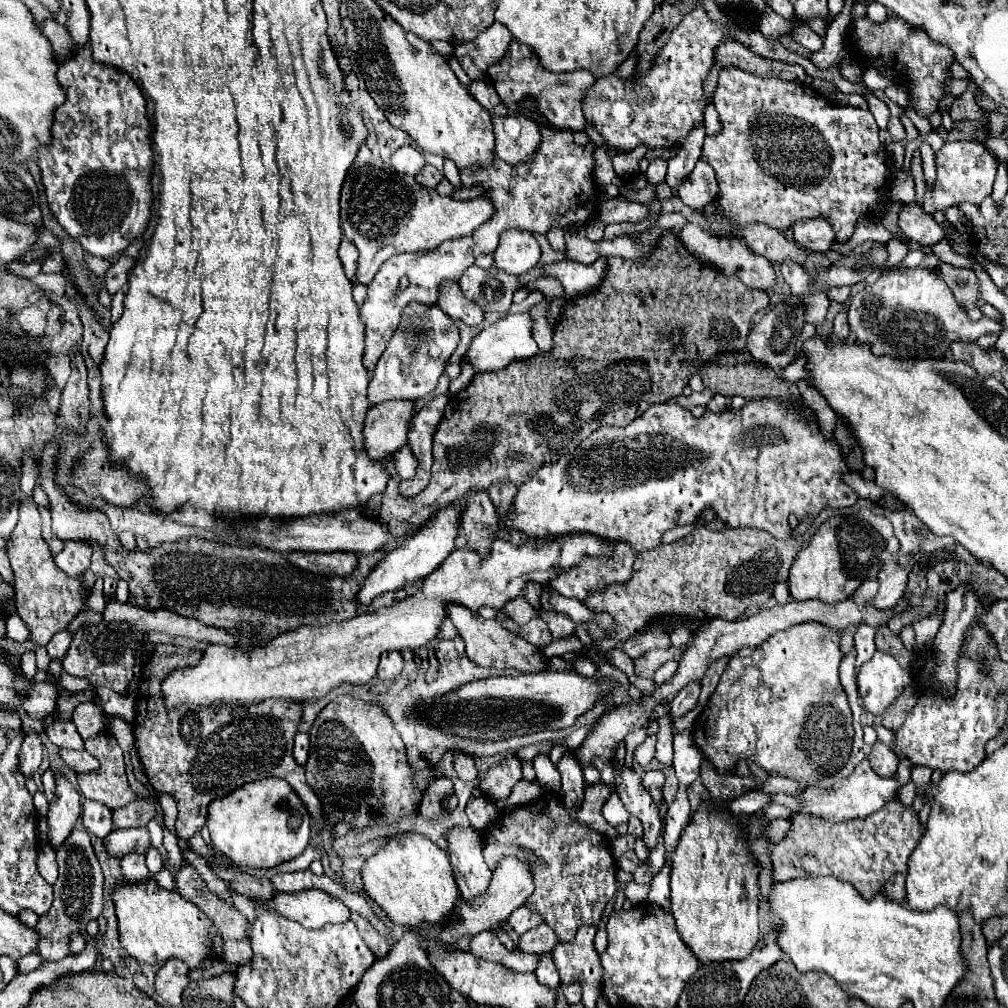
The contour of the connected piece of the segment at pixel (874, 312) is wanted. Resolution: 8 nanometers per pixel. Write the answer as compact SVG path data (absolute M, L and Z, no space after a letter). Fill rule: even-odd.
M899 269L889 275L879 277L869 289L859 291L853 295L849 303L849 327L855 335L855 341L859 345L869 345L871 353L877 357L897 357L897 359L943 359L945 351L953 341L975 341L985 333L1001 335L1003 329L1007 329L1003 323L997 323L989 317L983 317L981 323L969 321L965 313L961 313L961 307L957 305L953 293L949 293L949 287L937 279L937 275L931 269Z

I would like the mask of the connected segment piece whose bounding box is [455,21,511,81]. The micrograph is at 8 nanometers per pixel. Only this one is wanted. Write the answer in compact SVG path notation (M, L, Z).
M493 23L485 33L481 33L475 41L457 45L455 59L461 63L463 71L471 81L485 79L485 69L493 59L501 57L511 41L511 31L503 23Z

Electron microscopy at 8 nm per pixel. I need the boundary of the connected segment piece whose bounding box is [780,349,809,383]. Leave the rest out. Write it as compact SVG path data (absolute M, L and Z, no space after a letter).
M801 349L800 357L796 361L792 362L787 367L785 367L783 371L781 371L781 379L788 380L794 383L799 380L809 381L809 377L805 369L805 363L805 355L803 350Z

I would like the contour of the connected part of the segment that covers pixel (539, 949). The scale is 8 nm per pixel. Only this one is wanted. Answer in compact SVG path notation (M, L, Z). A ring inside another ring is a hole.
M541 923L533 929L529 929L525 935L521 935L519 939L519 949L525 953L549 953L553 951L553 947L557 947L559 937L555 935L555 931Z

